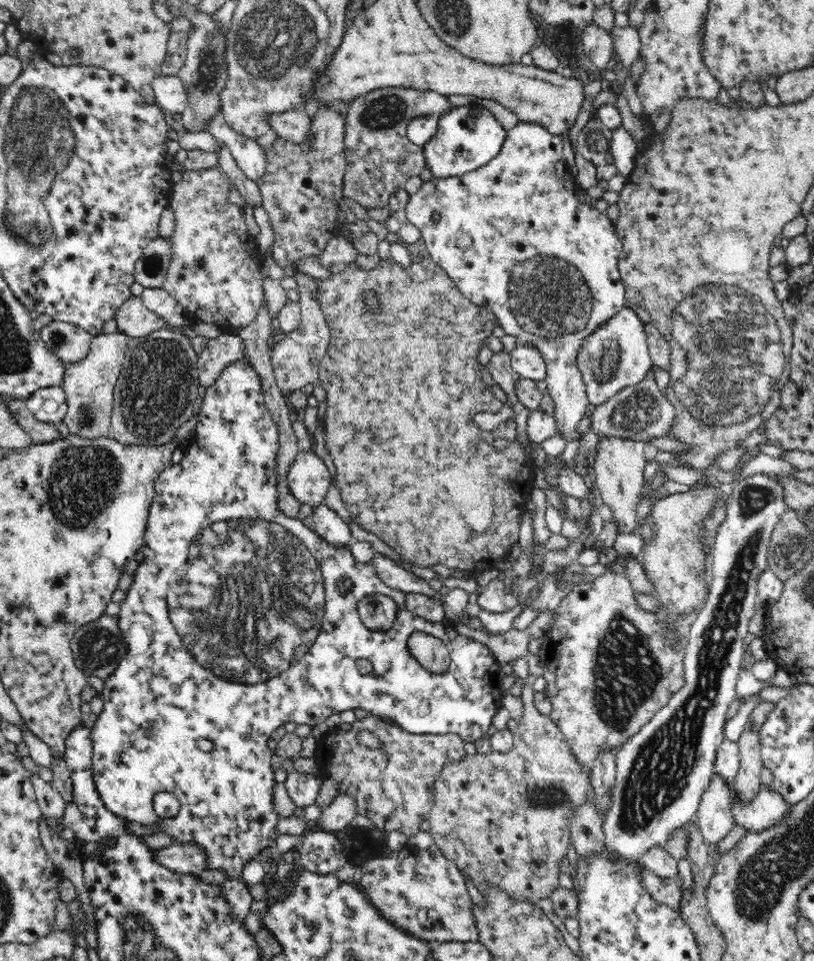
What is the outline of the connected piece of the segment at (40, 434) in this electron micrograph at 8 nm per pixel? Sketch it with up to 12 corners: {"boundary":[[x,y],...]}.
{"boundary":[[8,397],[20,426],[32,444],[63,439],[58,425],[39,421],[28,410],[26,400]]}

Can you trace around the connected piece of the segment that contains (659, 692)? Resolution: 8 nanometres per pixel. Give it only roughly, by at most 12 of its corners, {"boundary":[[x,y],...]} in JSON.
{"boundary":[[625,557],[541,639],[549,717],[590,772],[684,686],[688,625]]}

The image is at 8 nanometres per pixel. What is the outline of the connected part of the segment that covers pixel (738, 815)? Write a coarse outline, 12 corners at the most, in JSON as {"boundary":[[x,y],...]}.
{"boundary":[[762,787],[750,806],[735,798],[735,824],[760,833],[779,824],[791,806]]}

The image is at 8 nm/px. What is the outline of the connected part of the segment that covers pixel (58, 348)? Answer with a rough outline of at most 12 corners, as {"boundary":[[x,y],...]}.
{"boundary":[[54,320],[39,336],[68,365],[86,358],[94,338]]}

